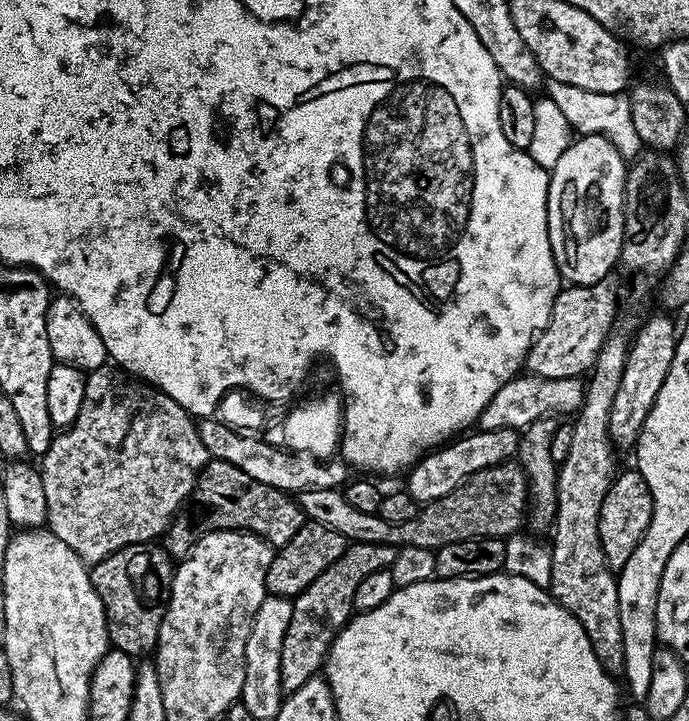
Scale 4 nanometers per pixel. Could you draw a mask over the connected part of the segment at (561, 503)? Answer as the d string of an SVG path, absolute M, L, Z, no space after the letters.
M623 316L613 323L596 364L590 369L584 386L584 405L571 421L574 438L570 441L570 454L566 454L558 466L556 523L550 533L551 594L563 608L574 614L574 618L578 618L578 622L582 622L582 630L586 630L586 638L590 638L600 665L613 674L623 673L624 643L618 610L617 577L608 567L602 542L598 538L598 514L602 510L602 498L606 498L606 490L610 490L617 471L616 460L612 457L614 445L610 438L610 406L614 406L614 394L618 394L618 382L622 382L622 370L626 366L628 345L632 343L638 327L638 320L634 317Z

